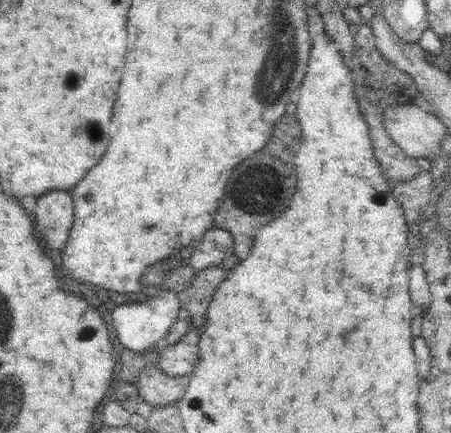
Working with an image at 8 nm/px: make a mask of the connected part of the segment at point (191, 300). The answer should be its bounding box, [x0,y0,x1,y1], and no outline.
[184,265,228,331]

